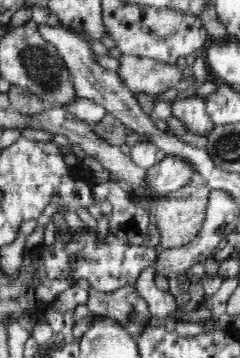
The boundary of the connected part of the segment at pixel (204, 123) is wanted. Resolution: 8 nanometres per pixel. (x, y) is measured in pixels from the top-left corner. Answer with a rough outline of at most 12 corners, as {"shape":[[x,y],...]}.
{"shape":[[175,99],[173,116],[206,138],[215,125],[204,99]]}

